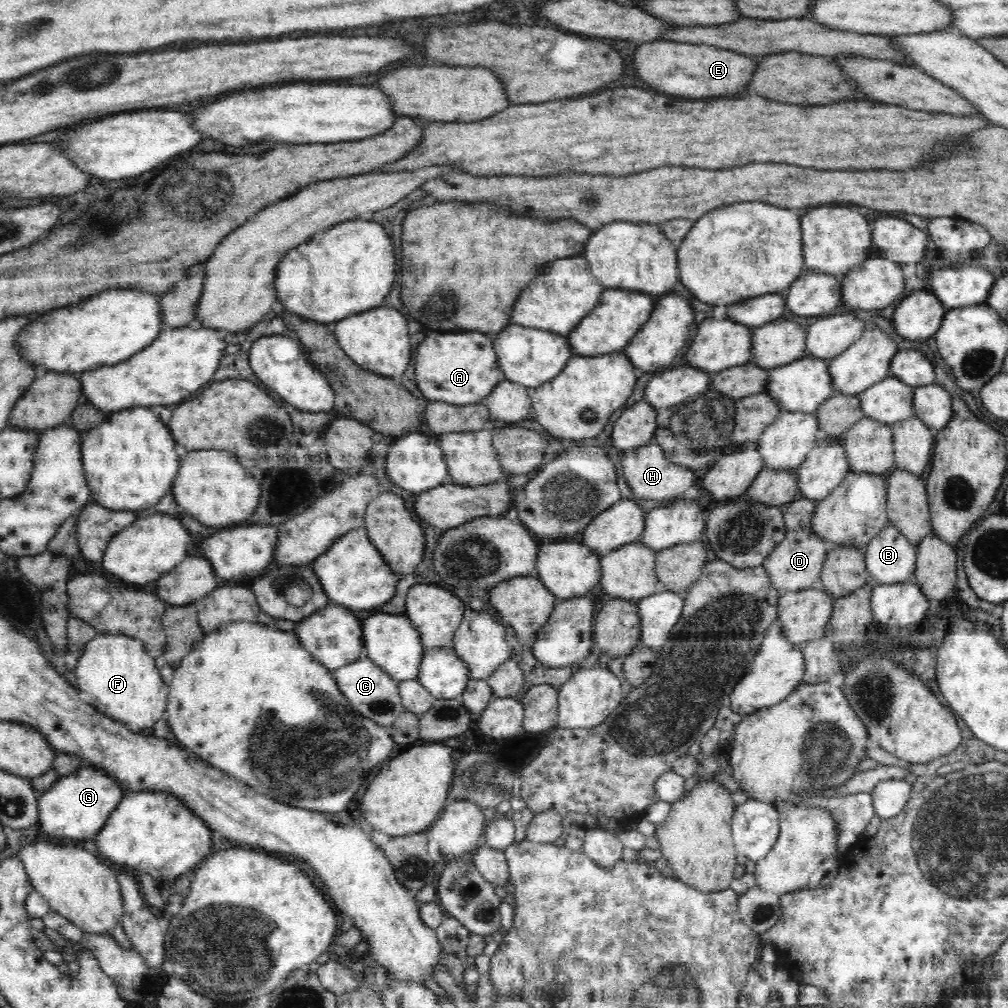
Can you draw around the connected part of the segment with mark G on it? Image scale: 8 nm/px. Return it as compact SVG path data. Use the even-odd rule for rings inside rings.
M84 764L76 773L62 776L50 790L39 794L38 825L52 836L90 840L92 843L125 795L121 785L112 776Z

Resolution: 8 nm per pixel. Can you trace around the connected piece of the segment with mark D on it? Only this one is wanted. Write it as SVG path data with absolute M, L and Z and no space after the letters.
M796 529L787 532L784 540L762 562L772 585L781 592L799 591L818 585L824 561L831 549L830 542L814 533L812 529Z

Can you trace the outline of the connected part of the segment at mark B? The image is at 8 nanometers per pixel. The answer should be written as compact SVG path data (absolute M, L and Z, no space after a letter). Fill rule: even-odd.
M890 522L867 544L866 572L877 584L912 581L917 547Z

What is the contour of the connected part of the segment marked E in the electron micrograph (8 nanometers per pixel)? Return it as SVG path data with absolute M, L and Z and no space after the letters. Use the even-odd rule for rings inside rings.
M652 42L642 44L636 48L634 56L634 72L640 80L648 86L666 92L666 94L686 94L686 98L704 98L704 96L728 96L728 94L745 94L754 68L757 67L757 58L742 55L730 50L708 46L706 44L678 44L678 42ZM674 74L686 74L690 78L698 78L698 82L678 80Z

